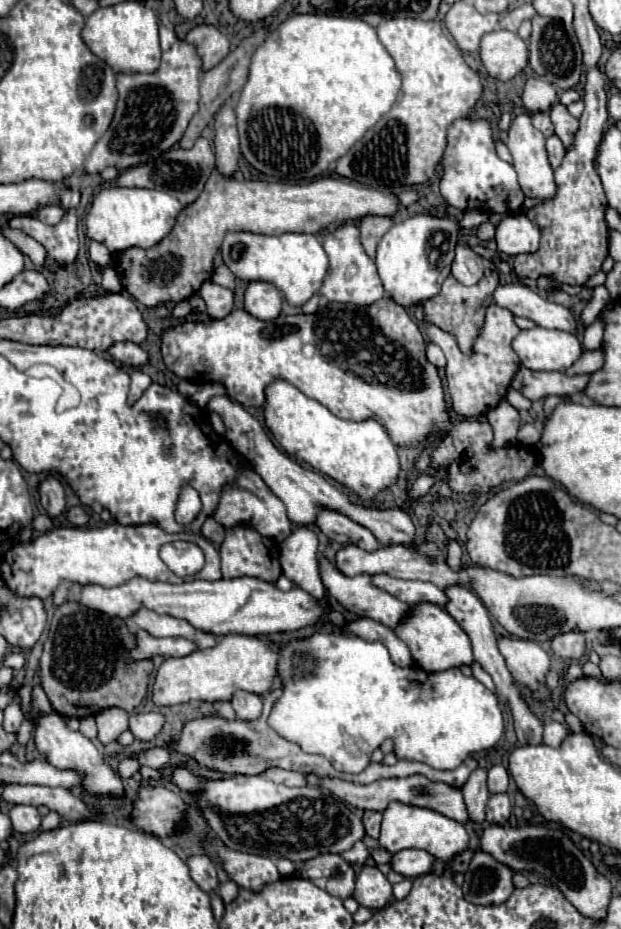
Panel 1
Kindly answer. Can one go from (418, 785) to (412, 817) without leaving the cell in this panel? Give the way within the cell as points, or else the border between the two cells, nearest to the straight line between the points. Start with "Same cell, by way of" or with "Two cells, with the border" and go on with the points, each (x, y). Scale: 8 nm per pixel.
Two cells, with the border (383, 813), (386, 811), (386, 808), (389, 808), (391, 803), (399, 802), (408, 806), (434, 810), (434, 812), (439, 812), (465, 825)

